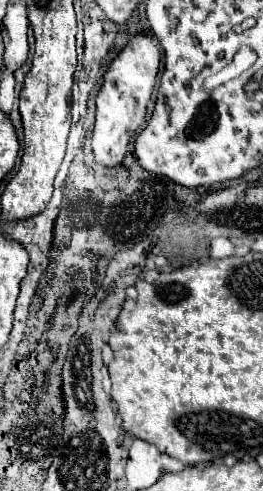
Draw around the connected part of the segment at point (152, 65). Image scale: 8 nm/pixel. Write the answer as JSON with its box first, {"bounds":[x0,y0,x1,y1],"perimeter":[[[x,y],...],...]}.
{"bounds":[92,33,160,167],"perimeter":[[[138,33],[122,49],[122,53],[110,63],[104,85],[96,97],[96,123],[92,133],[92,149],[96,161],[104,167],[116,167],[124,161],[128,153],[128,143],[136,129],[146,121],[146,105],[150,101],[156,75],[160,67],[160,53],[148,35]]]}

